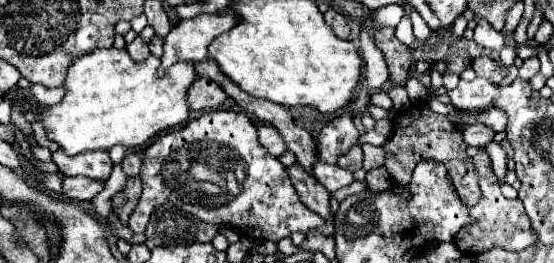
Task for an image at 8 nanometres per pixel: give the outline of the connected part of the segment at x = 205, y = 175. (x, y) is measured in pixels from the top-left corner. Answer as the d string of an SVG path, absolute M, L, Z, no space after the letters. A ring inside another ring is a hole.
M206 112L200 120L194 118L180 130L162 134L144 148L140 182L142 194L128 222L134 234L144 234L150 212L166 200L204 222L234 226L254 240L278 242L296 230L306 234L312 228L326 236L334 232L332 222L324 222L300 202L284 164L266 152L258 142L256 124L242 112Z

